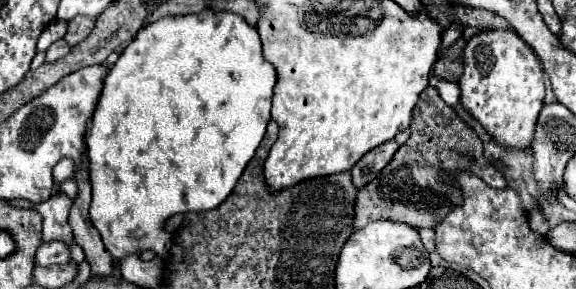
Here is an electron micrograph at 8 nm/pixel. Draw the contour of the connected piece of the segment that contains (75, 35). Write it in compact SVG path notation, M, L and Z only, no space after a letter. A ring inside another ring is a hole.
M77 16L69 22L69 28L67 28L67 34L65 34L65 40L75 46L79 44L87 34L91 34L95 26L95 18L89 18L89 16Z

